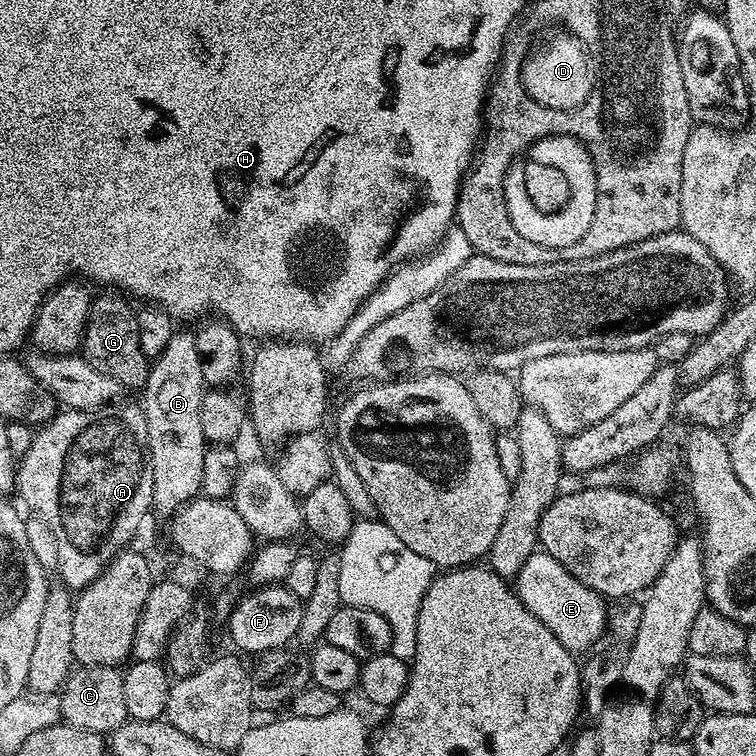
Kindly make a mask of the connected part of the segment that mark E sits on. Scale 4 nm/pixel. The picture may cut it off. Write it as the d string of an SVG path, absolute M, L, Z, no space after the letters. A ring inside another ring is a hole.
M537 550L522 562L522 570L518 570L514 578L514 591L526 610L542 621L546 630L550 630L570 653L587 653L606 631L610 608L607 608L605 597L570 575L566 566L548 552Z

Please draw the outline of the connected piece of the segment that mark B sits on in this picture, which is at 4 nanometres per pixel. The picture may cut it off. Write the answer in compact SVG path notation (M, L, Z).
M173 331L166 350L151 361L148 380L142 389L148 449L154 470L152 508L155 511L175 514L201 495L202 458L206 447L201 421L205 391L195 335L191 331Z

